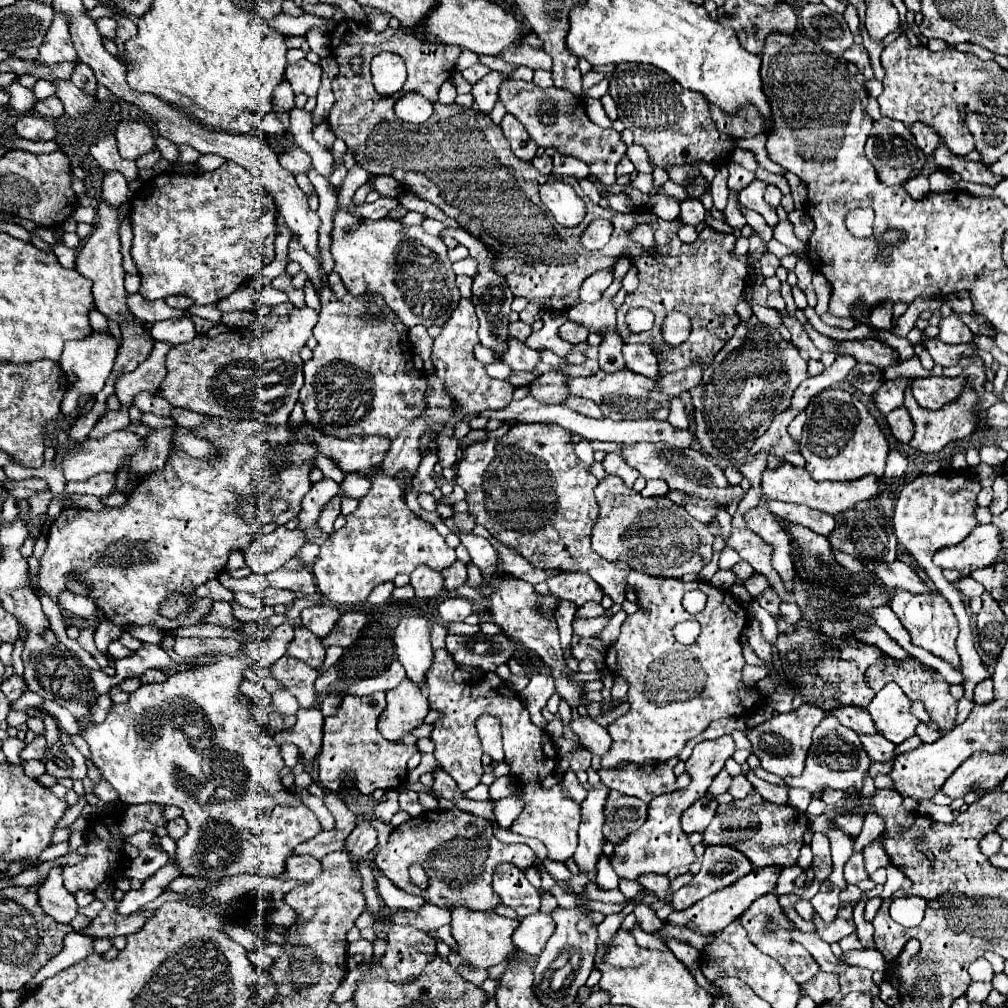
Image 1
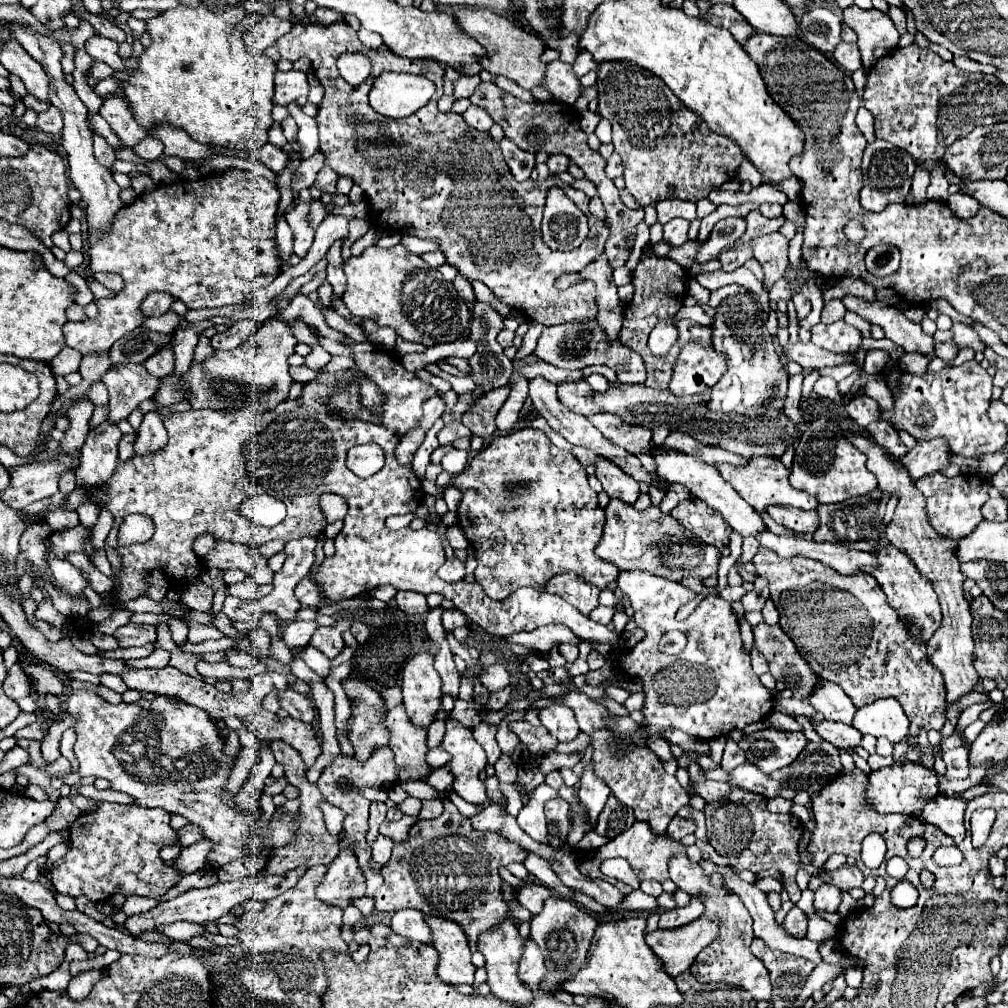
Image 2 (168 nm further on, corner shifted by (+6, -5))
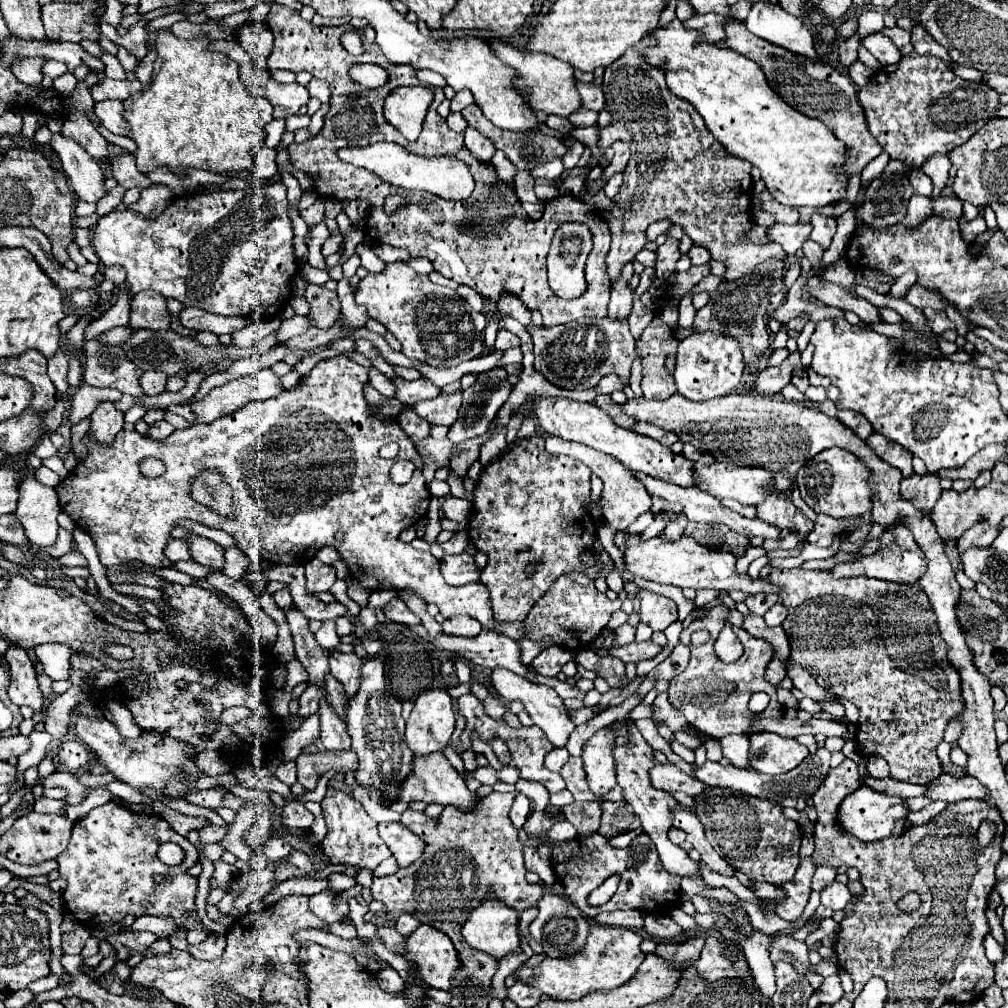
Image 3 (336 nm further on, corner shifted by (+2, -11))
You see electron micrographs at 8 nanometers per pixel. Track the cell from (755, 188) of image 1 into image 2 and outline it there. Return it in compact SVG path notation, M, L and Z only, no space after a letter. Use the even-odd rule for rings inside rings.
M759 209L749 211L749 215L745 217L745 221L747 221L747 231L745 231L745 235L741 237L741 241L737 241L735 245L745 243L745 241L751 241L751 239L755 239L755 237L763 237L763 235L767 235L767 233L773 233L773 231L777 231L777 229L783 225L781 219L763 217Z

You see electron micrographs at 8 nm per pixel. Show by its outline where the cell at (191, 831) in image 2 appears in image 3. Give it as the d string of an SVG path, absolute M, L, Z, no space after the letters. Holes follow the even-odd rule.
M209 825L209 827L201 829L199 833L201 833L201 841L203 841L203 843L217 843L217 841L221 841L221 839L229 833L229 827L227 827L227 825L223 825L223 827Z

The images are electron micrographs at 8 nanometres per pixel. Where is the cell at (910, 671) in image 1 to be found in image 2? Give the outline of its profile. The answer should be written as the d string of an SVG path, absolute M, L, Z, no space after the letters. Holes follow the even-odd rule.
M759 547L759 551L757 551L755 557L753 557L753 565L755 565L755 569L757 569L757 575L759 575L759 577L765 577L767 583L769 583L771 599L773 599L775 607L779 609L779 615L781 615L781 621L779 621L781 629L793 639L793 643L797 645L797 649L801 649L801 655L805 657L805 661L807 661L809 665L815 667L815 671L817 671L819 677L823 677L823 679L831 679L833 683L841 685L841 689L851 697L851 701L853 701L857 707L865 707L865 705L869 705L869 703L873 703L873 701L877 701L877 699L881 699L881 697L895 697L897 701L901 701L903 711L905 711L905 715L907 715L909 721L911 721L909 731L911 731L911 736L915 738L915 743L909 745L906 738L897 743L897 745L895 745L895 753L893 753L893 755L895 755L894 764L901 765L907 763L908 760L905 757L906 753L914 748L918 748L922 753L919 763L925 765L925 767L931 767L931 769L933 769L935 761L934 751L932 748L920 747L918 745L917 731L919 731L919 729L925 729L925 731L929 731L929 729L937 729L937 731L939 731L939 729L943 727L943 723L945 723L945 685L943 685L941 673L929 663L929 659L925 659L925 647L917 647L917 643L913 643L913 639L909 639L909 633L905 631L905 625L901 623L901 619L897 619L897 613L889 607L889 603L887 603L887 599L885 599L885 593L881 591L881 587L879 587L879 583L873 579L873 575L867 575L867 573L841 575L841 573L837 573L833 567L823 565L821 561L809 559L809 557L801 557L801 555L795 555L795 557L787 557L787 559L783 559L783 557L779 557L775 551L765 549L765 547Z

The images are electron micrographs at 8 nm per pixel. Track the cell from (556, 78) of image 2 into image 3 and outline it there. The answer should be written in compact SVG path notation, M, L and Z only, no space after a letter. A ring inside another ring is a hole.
M577 83L577 89L581 93L583 99L583 107L591 109L591 111L603 111L605 109L605 97L599 85L595 83Z

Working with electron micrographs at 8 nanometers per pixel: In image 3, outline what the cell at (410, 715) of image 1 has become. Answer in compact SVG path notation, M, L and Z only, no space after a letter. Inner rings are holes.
M437 753L437 757L429 757L429 761L417 761L413 763L413 777L401 785L401 801L411 803L411 801L425 801L425 803L441 803L441 805L453 805L459 811L475 811L477 803L481 797L473 791L467 789L463 777L451 767L451 763L445 759L443 753Z

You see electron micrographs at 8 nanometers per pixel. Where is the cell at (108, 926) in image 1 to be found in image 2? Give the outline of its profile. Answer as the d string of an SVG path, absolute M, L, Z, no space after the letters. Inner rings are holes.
M297 867L297 869L287 871L283 875L263 875L263 873L257 873L257 875L251 875L251 877L245 877L245 879L239 879L239 881L231 881L231 883L215 883L215 885L205 887L205 889L189 889L183 895L179 895L179 897L175 897L171 901L165 901L165 903L157 905L155 909L147 911L147 913L139 913L139 915L127 917L123 927L131 935L141 935L145 931L153 931L159 925L167 925L167 923L175 923L175 921L195 921L195 923L217 921L219 917L231 913L233 907L241 905L247 899L267 901L267 899L273 899L273 897L285 893L287 889L291 889L301 879L303 873L305 873L305 867Z

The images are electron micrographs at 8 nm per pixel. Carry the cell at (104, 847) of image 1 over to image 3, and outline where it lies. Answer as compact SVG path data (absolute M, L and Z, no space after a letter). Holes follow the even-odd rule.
M109 801L91 809L73 825L71 843L65 853L57 857L59 875L67 881L67 889L63 891L65 907L87 929L121 923L127 915L173 917L177 927L183 927L183 917L195 917L197 911L197 877L187 873L197 859L199 851L185 837L175 833L163 817L155 813L135 813L115 801ZM165 841L173 841L185 849L187 857L181 865L169 867L159 861L157 849ZM153 875L161 875L163 881L155 883Z

